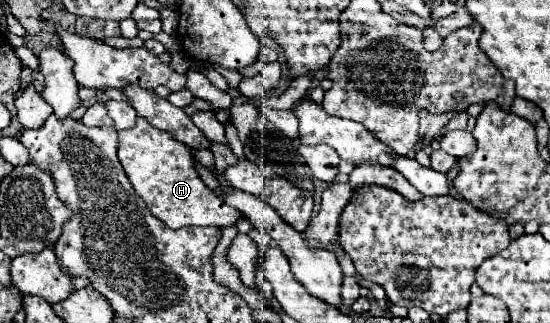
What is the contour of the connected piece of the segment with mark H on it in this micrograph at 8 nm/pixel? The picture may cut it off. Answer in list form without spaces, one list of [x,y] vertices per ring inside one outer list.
[[[138,117],[136,127],[128,131],[118,131],[118,159],[134,191],[144,199],[150,213],[170,229],[180,229],[188,225],[212,225],[218,229],[234,227],[236,221],[242,217],[240,211],[228,207],[222,197],[218,197],[202,183],[194,167],[192,149],[170,137],[172,135],[154,129],[142,117]]]

